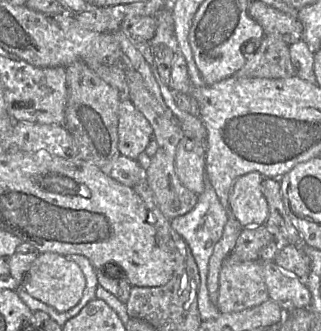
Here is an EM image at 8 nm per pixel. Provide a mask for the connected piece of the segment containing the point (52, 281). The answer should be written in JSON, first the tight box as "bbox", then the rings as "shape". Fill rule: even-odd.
{"bbox":[21,252,86,312],"shape":[[[52,252],[38,253],[21,283],[21,288],[28,294],[59,312],[68,311],[76,306],[85,287],[86,278],[80,267],[70,258]]]}

